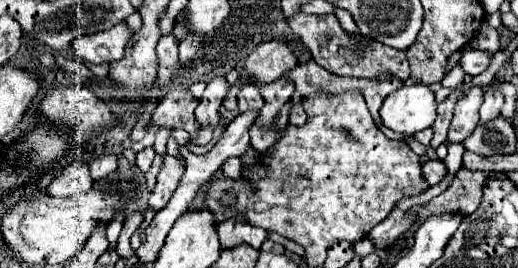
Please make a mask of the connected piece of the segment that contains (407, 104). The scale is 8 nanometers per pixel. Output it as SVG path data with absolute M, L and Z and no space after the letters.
M403 85L391 93L381 105L381 121L385 127L413 135L433 125L437 113L435 93L425 85Z

